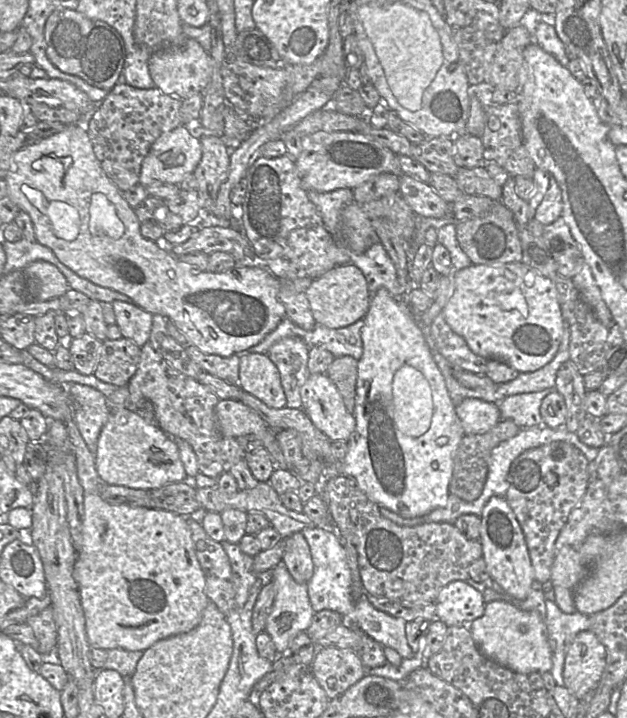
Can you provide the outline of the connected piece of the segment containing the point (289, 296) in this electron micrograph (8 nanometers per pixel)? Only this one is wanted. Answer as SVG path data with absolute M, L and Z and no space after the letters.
M287 280L280 281L278 299L285 307L286 317L304 330L313 330L316 322L305 292L295 291L291 285L285 282Z

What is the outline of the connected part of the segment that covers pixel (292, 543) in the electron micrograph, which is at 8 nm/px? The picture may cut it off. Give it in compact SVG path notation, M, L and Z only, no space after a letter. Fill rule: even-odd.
M301 532L285 538L282 561L293 579L307 584L313 575L313 563L309 545Z

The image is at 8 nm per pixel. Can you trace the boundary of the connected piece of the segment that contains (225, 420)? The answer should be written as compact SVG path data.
M220 399L215 412L223 437L257 435L263 440L263 448L272 457L275 469L287 470L287 463L276 440L275 430L271 429L255 411L237 399Z

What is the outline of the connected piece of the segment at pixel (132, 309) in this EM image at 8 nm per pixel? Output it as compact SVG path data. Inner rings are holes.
M115 300L111 304L122 337L133 341L139 347L148 342L153 315L133 302Z

